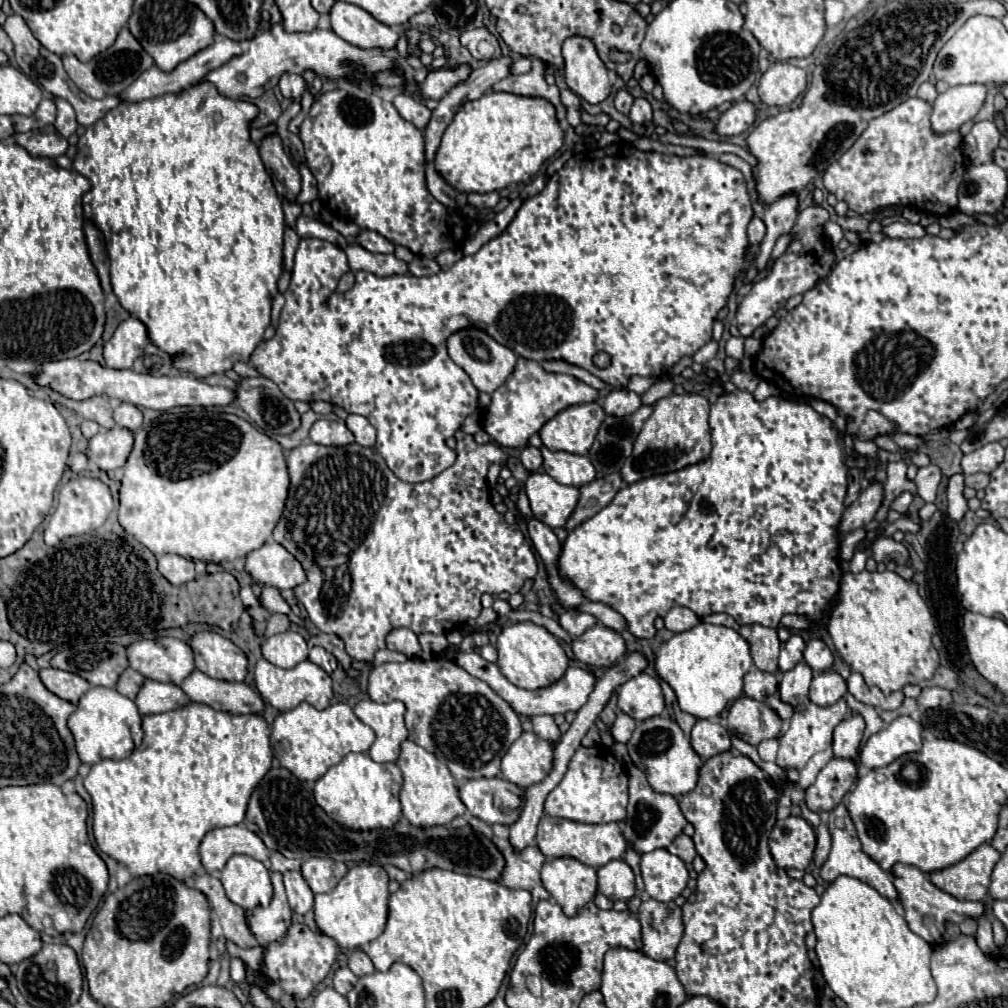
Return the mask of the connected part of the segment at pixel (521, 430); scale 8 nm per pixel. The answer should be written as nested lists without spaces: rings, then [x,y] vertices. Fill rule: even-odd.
[[[517,358],[513,374],[491,394],[491,406],[485,412],[483,428],[485,432],[505,448],[523,448],[527,440],[541,430],[541,426],[551,420],[557,412],[585,402],[595,402],[597,390],[567,374],[545,372],[537,360]]]

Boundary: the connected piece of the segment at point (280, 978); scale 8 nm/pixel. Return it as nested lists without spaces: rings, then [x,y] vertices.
[[[293,924],[287,932],[287,938],[277,944],[269,944],[265,948],[265,960],[263,960],[263,976],[277,982],[287,994],[293,998],[309,998],[313,988],[329,974],[333,962],[339,958],[339,946],[333,938],[311,932],[303,924]]]

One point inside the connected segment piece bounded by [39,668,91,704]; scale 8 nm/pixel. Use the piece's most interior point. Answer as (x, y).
(69, 686)

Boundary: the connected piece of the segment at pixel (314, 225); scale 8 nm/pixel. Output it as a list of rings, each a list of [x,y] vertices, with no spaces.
[[[299,216],[295,230],[297,230],[297,234],[301,238],[319,238],[319,240],[327,240],[331,244],[337,244],[339,248],[347,248],[347,240],[337,230],[333,230],[331,226],[321,224],[321,222],[313,220],[313,218]]]

